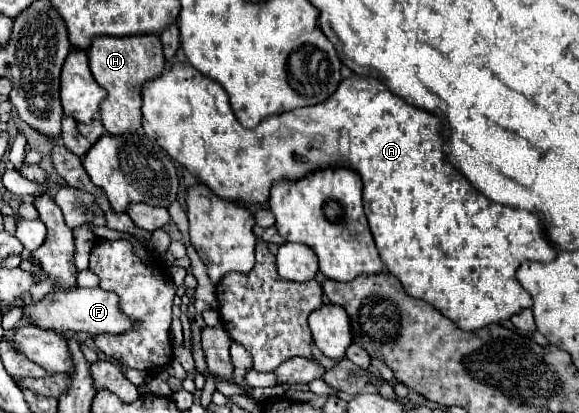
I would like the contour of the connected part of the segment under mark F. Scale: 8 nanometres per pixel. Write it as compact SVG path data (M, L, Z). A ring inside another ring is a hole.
M83 287L83 289L73 289L73 291L57 291L57 295L47 295L45 299L37 303L29 303L23 309L23 315L29 315L33 325L53 329L59 333L65 331L85 331L89 335L101 335L101 333L111 333L111 335L123 335L131 331L133 327L139 327L137 321L129 319L121 307L119 307L119 295L113 291L103 291L101 287Z

